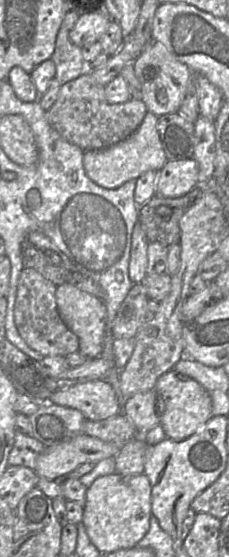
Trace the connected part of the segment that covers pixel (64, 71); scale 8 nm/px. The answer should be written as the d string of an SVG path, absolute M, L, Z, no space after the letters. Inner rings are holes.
M65 25L59 30L55 49L50 58L56 66L55 79L61 85L89 72L81 48L71 42L69 33Z

